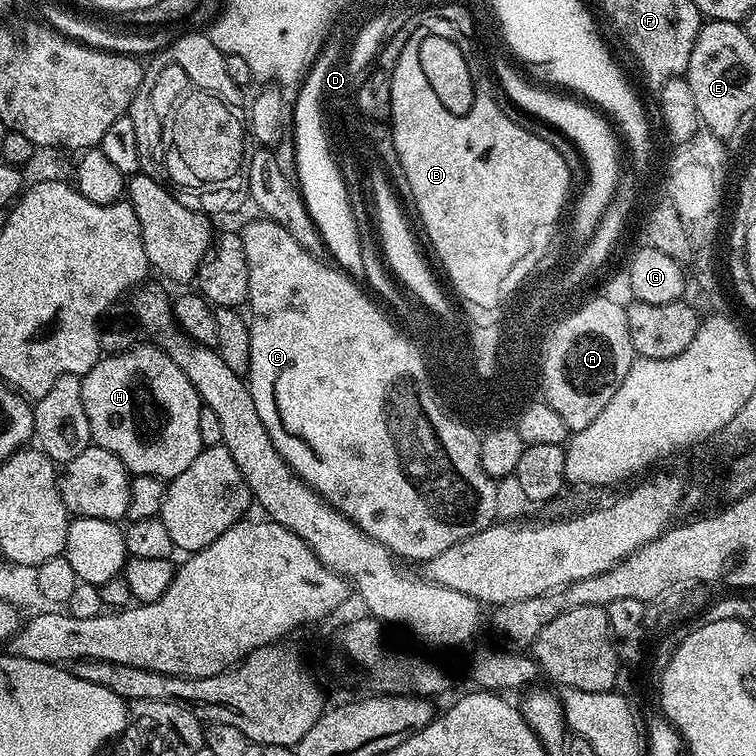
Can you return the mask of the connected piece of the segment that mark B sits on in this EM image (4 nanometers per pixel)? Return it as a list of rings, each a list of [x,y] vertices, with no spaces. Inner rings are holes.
[[[393,66],[392,115],[390,133],[406,182],[414,194],[416,214],[428,235],[430,248],[436,251],[435,259],[448,265],[452,279],[460,290],[480,304],[496,304],[496,292],[500,292],[500,280],[508,276],[508,268],[524,256],[532,232],[540,224],[548,224],[552,216],[563,217],[570,200],[572,172],[564,156],[548,140],[536,132],[527,132],[515,124],[500,109],[487,87],[482,90],[434,90],[432,70],[406,70]],[[454,104],[466,106],[457,114]]]

